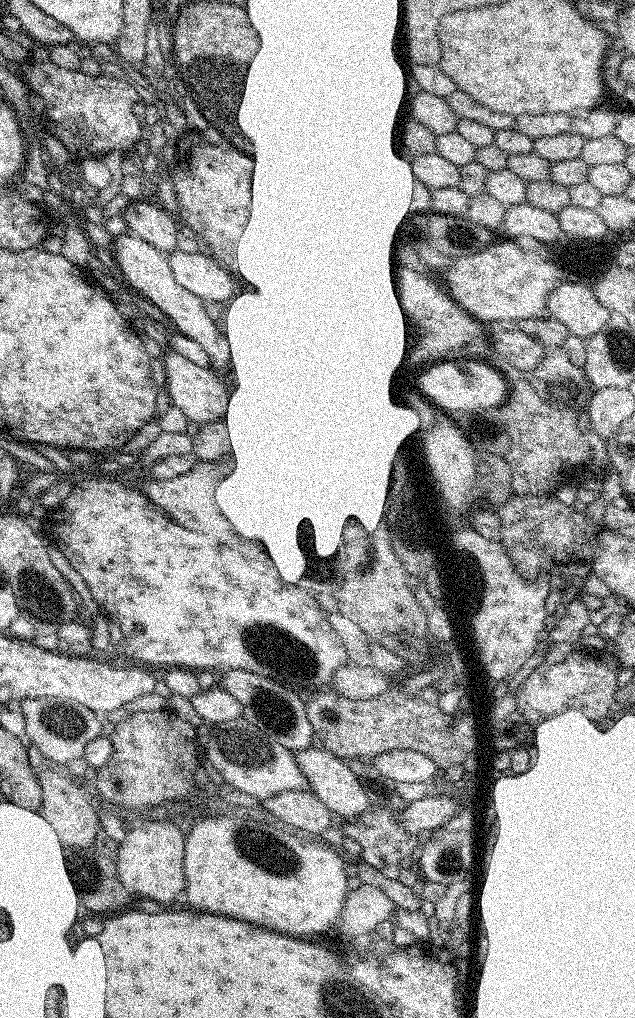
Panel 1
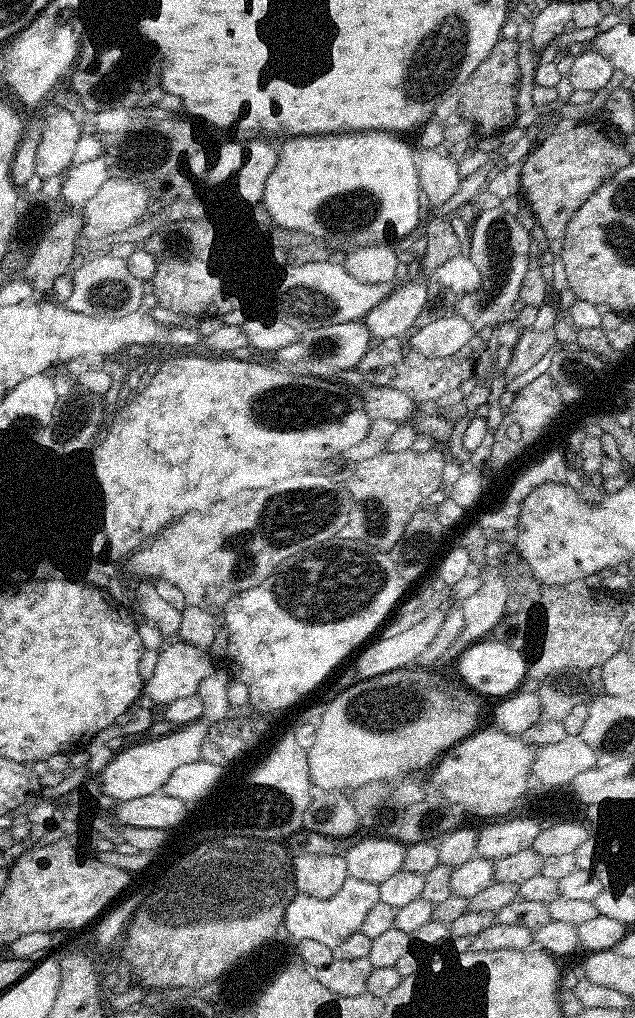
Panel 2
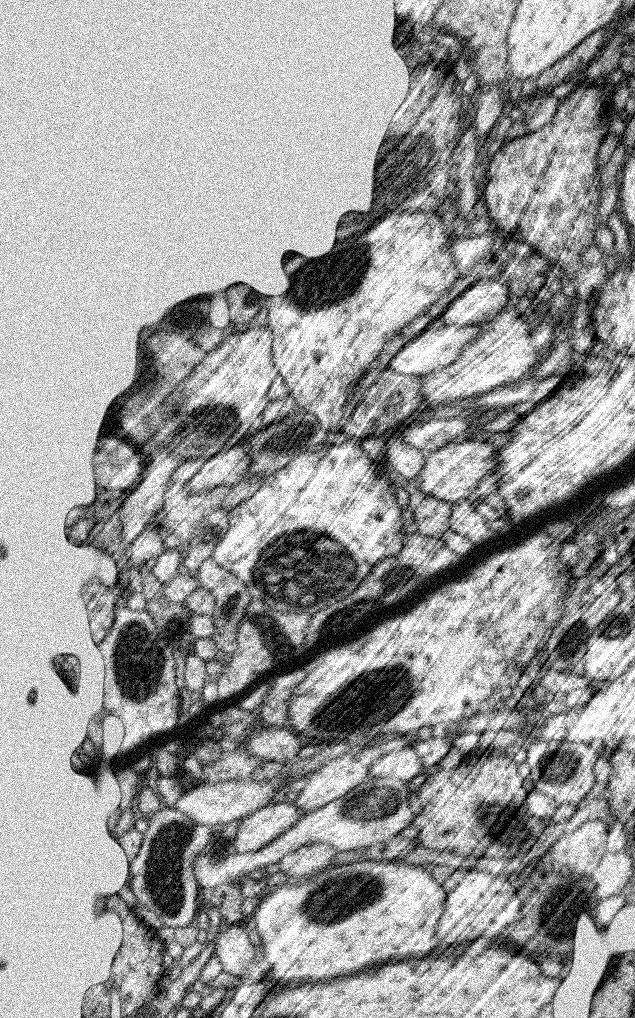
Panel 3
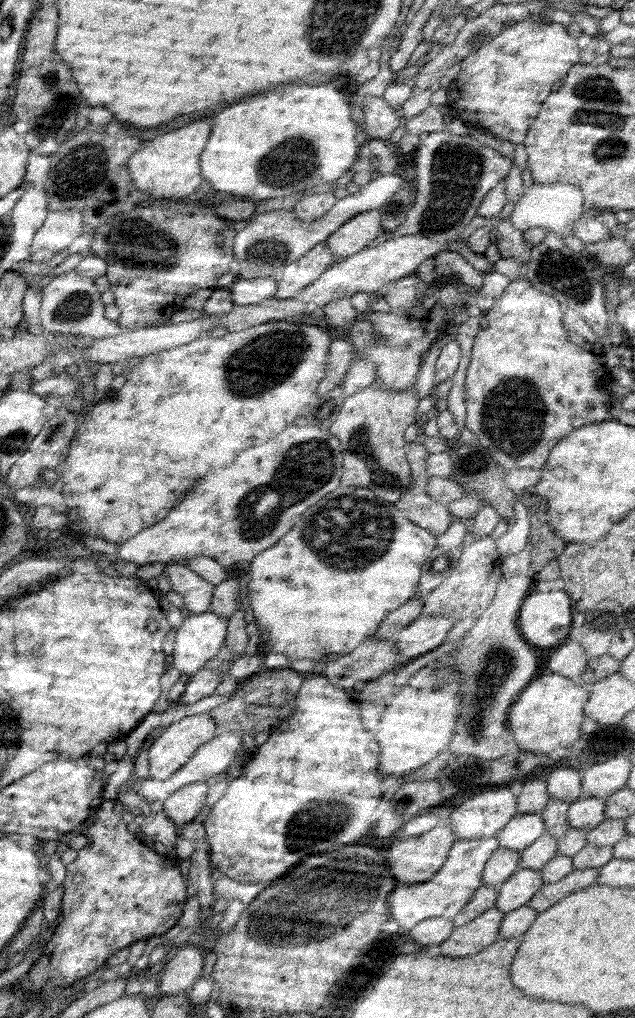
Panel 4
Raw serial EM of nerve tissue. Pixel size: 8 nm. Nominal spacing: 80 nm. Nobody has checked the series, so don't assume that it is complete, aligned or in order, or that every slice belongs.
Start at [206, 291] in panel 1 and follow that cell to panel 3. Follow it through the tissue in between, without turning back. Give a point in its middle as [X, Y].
[423, 355]

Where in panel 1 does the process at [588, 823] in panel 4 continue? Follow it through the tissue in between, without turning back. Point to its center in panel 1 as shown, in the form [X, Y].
[503, 185]

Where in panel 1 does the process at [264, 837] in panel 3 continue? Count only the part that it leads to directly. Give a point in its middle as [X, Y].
[334, 784]

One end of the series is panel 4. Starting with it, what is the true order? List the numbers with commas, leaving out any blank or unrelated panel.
4, 3, 2, 1

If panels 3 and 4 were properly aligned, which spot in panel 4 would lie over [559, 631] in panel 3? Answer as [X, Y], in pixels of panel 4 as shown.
[70, 435]

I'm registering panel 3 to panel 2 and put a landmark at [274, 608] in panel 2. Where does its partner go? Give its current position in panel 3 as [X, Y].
[350, 542]

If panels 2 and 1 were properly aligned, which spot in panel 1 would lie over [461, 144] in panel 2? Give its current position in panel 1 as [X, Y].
[394, 943]

